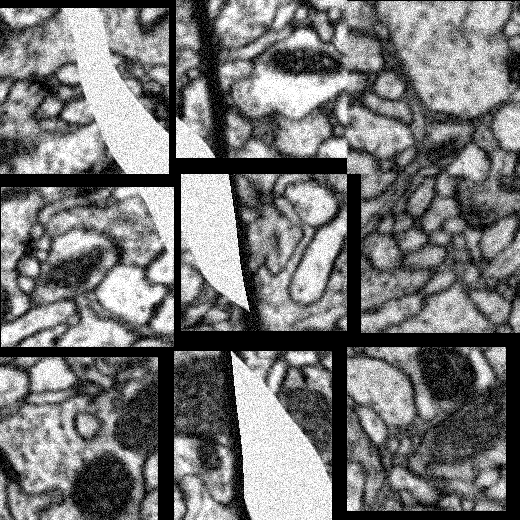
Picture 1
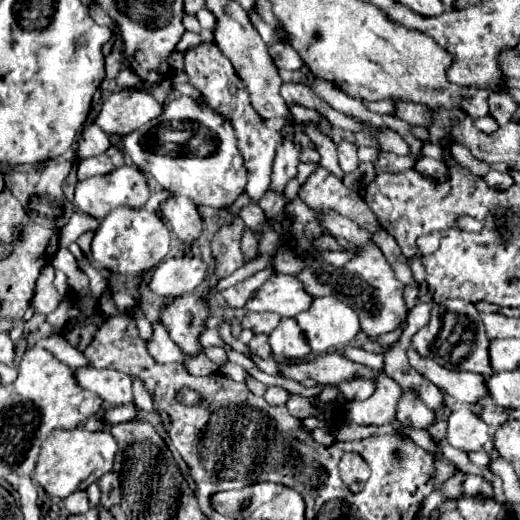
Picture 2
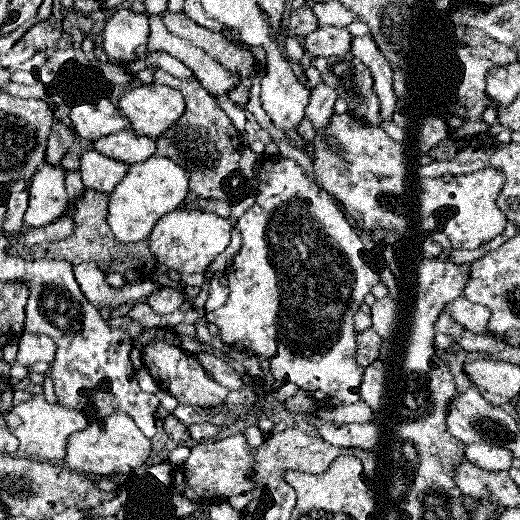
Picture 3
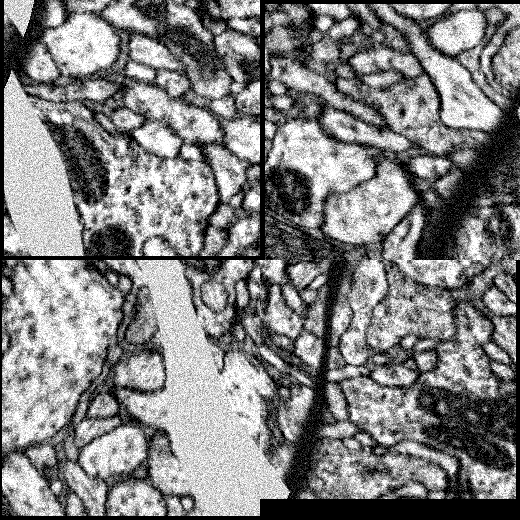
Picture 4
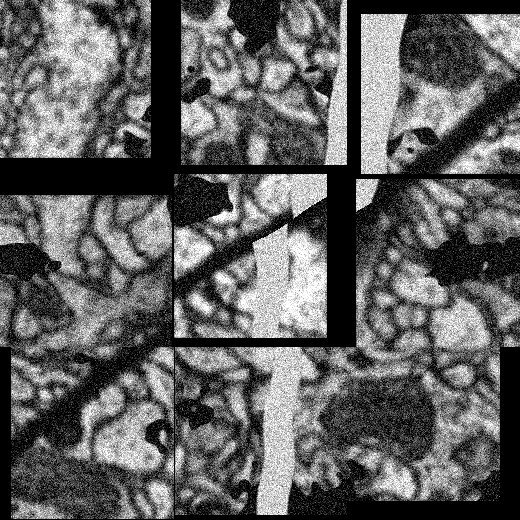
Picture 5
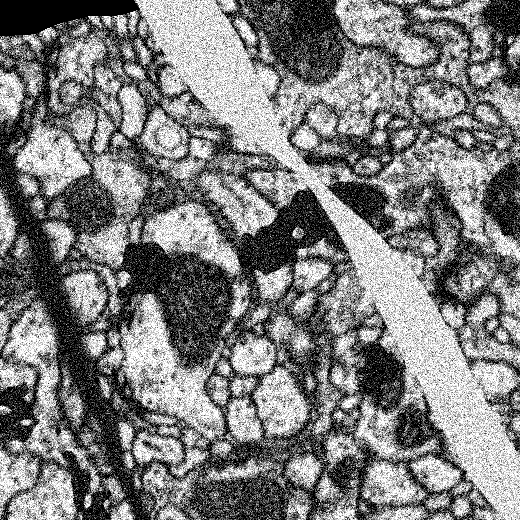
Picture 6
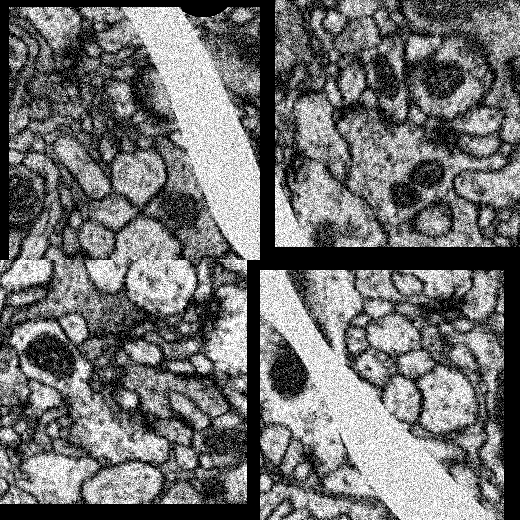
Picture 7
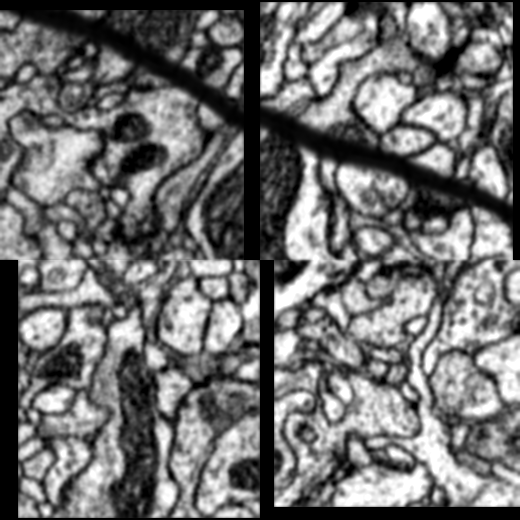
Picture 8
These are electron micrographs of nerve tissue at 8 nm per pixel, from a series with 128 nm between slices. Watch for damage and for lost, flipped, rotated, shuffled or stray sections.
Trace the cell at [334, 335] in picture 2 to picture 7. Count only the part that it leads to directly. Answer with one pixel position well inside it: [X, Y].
[451, 404]

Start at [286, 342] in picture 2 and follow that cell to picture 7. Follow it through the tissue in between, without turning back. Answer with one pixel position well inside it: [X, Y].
[402, 399]

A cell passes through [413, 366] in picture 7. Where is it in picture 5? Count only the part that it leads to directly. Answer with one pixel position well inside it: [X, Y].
[411, 316]

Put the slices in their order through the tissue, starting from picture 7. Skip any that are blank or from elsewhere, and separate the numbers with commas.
7, 3, 8, 6, 5, 4, 1, 2

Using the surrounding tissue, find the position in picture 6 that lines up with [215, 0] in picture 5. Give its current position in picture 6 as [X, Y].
[95, 45]

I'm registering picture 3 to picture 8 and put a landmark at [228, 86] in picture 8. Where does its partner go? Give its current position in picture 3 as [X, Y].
[316, 92]

